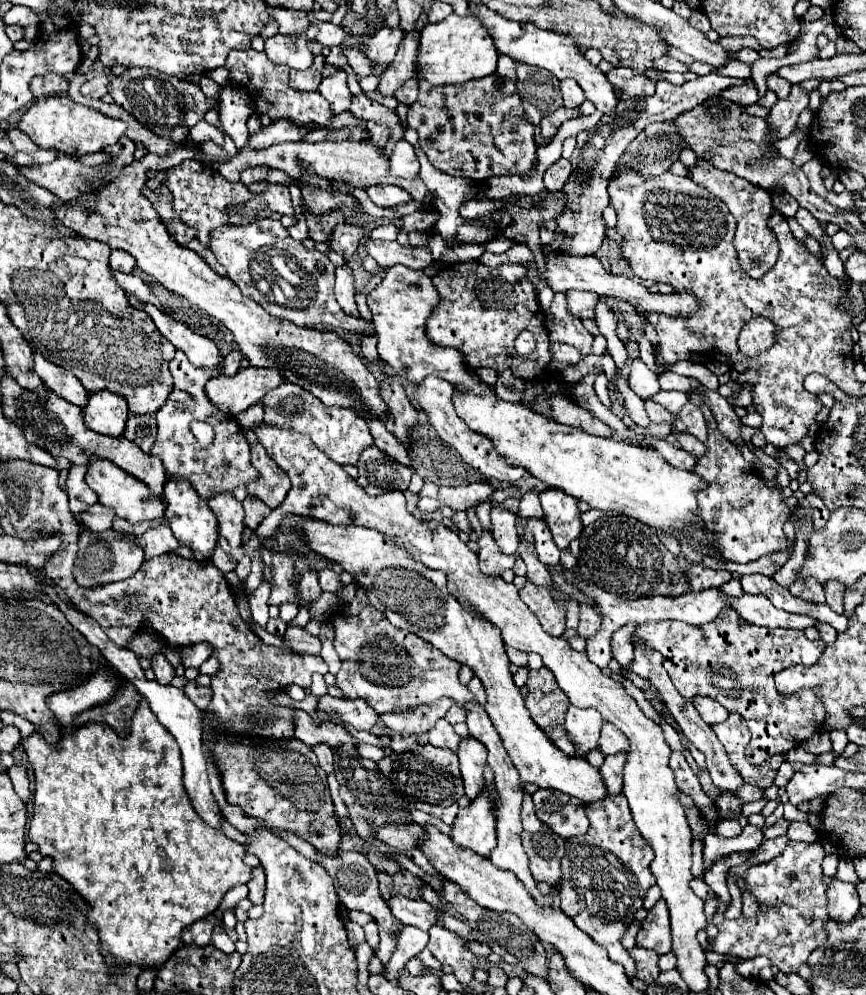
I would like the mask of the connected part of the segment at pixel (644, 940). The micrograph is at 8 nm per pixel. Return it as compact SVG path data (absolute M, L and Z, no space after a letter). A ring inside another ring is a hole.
M659 899L641 921L641 929L637 933L637 947L651 949L657 955L669 953L669 911L663 899Z

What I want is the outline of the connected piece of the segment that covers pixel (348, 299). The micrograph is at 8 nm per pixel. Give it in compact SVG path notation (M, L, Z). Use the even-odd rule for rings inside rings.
M349 265L337 267L335 275L337 275L335 297L337 297L339 305L345 311L345 315L351 315L351 317L357 319L359 317L359 311L357 311L357 305L355 305L355 279L353 279L351 267Z

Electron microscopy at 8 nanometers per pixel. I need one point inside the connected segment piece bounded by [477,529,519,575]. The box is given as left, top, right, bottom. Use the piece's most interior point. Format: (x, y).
(492, 562)

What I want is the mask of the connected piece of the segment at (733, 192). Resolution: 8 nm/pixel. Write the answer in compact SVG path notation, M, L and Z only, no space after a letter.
M699 157L697 165L689 167L689 177L705 187L709 193L713 193L715 197L723 199L729 207L729 211L733 213L737 228L734 236L734 247L739 255L739 263L741 263L741 269L753 277L753 279L759 279L761 275L765 275L773 263L777 261L777 253L779 253L779 247L777 247L777 239L773 235L773 231L769 231L767 227L767 219L769 215L775 211L773 205L771 205L771 195L769 191L761 189L761 187L755 187L755 185L749 185L745 179L733 175L733 173L727 173L727 171L721 171L721 169L715 169L711 163L707 163L705 159Z

